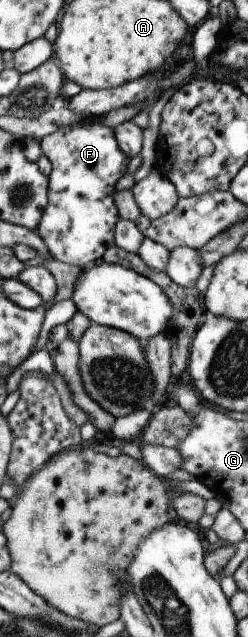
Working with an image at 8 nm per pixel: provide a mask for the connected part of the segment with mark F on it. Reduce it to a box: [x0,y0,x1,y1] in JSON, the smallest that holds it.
[35,122,129,268]

